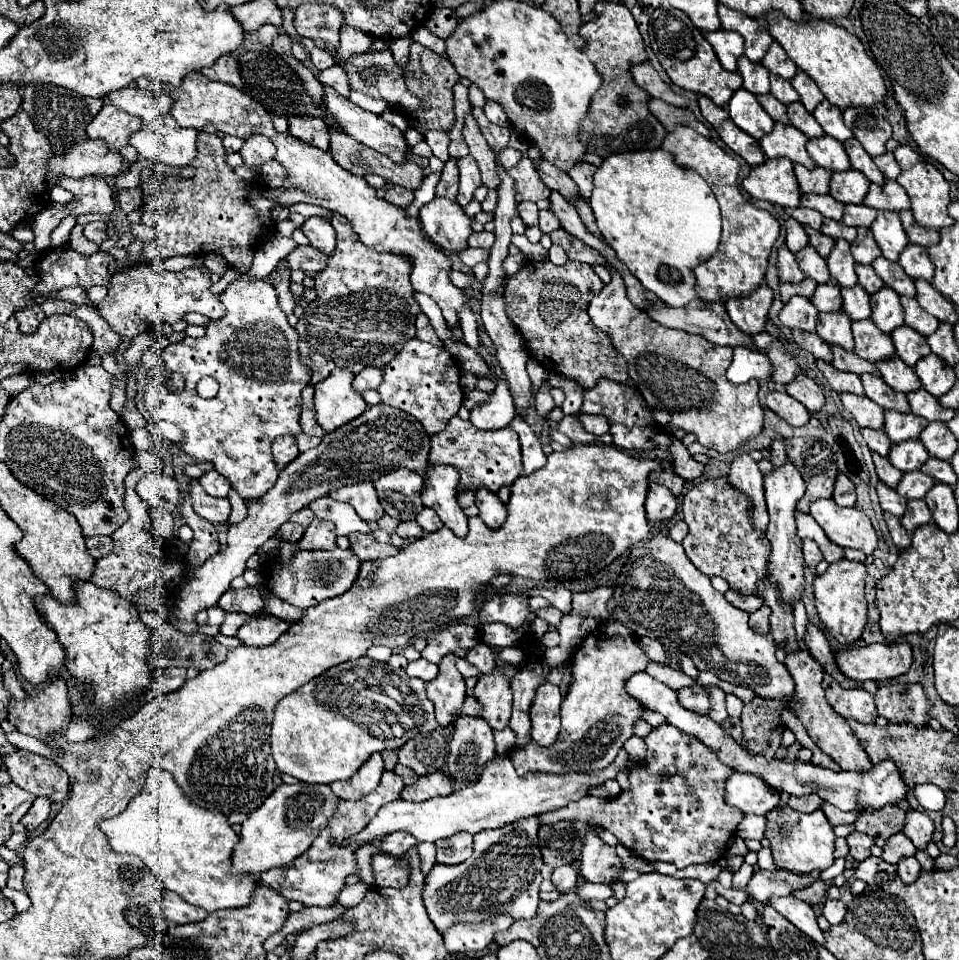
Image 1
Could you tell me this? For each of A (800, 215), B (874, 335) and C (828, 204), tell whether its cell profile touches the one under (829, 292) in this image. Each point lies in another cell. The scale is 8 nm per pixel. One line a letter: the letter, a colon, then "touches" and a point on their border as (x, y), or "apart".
A: apart
B: apart
C: apart

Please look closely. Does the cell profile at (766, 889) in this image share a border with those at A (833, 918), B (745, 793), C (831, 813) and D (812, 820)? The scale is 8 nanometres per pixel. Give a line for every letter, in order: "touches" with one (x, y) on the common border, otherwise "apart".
A: apart
B: apart
C: apart
D: touches (797, 873)

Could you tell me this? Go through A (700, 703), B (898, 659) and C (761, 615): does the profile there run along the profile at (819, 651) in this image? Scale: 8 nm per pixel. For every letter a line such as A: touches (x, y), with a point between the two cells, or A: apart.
A: apart
B: touches (843, 673)
C: apart

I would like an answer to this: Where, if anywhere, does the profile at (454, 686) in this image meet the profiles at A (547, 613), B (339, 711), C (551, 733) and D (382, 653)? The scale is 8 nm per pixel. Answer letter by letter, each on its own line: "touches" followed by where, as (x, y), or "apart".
A: apart
B: touches (433, 706)
C: apart
D: apart

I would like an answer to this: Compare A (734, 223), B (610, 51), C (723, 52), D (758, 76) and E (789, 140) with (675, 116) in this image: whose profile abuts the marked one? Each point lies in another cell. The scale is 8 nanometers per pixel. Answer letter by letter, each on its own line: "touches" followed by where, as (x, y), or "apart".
A: touches (691, 128)
B: touches (655, 116)
C: apart
D: apart
E: apart

